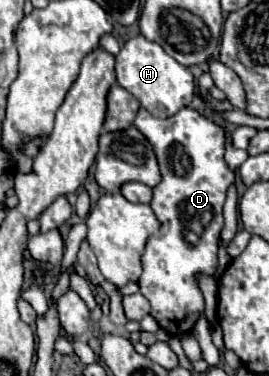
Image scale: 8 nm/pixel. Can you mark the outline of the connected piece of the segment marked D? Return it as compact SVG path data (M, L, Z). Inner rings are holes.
M144 107L138 109L134 125L140 133L152 143L154 153L158 157L162 181L154 187L154 197L150 201L152 211L160 221L160 229L148 239L146 249L142 253L142 275L138 279L140 293L150 301L150 315L158 321L158 325L170 335L190 333L198 315L204 309L204 297L198 289L196 273L214 273L218 265L218 237L224 227L222 205L226 199L226 189L234 181L234 173L224 163L224 149L226 149L226 133L224 127L216 125L214 121L202 117L198 111L184 107L176 115L168 119L152 117Z

